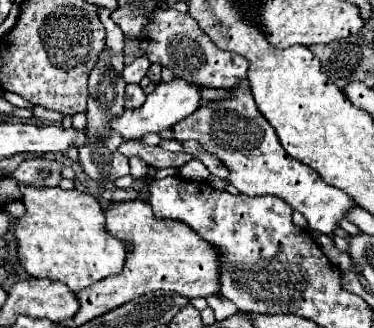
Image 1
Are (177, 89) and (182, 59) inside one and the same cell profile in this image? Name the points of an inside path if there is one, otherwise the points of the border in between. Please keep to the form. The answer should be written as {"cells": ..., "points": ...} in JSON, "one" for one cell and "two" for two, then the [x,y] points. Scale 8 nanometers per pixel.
{"cells":"two","points":[[175,78],[184,79],[186,82],[192,83],[193,85],[200,87]]}

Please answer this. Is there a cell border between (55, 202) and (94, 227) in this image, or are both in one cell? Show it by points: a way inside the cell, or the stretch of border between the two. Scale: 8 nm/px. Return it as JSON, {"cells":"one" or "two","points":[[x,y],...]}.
{"cells":"one","points":[[75,212]]}

